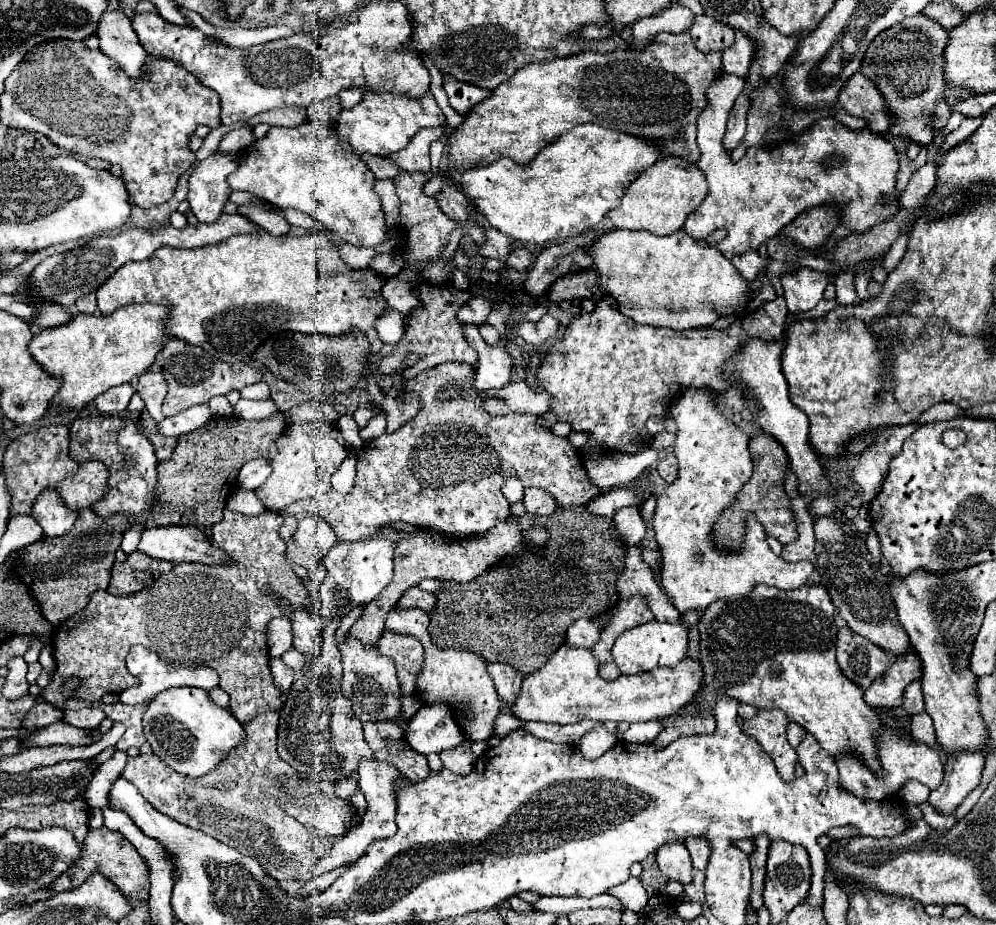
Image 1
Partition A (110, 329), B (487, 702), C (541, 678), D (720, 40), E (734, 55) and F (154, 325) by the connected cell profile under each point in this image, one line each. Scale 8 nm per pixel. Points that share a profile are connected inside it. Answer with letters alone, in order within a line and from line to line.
A F
B
C
D
E

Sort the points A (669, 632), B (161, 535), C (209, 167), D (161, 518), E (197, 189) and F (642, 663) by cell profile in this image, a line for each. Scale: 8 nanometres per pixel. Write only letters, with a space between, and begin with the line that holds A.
A F
B
C E
D

